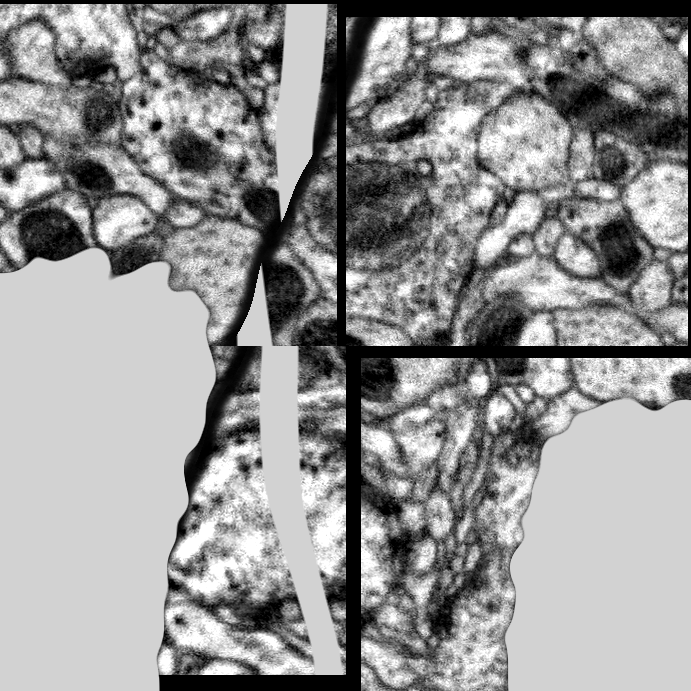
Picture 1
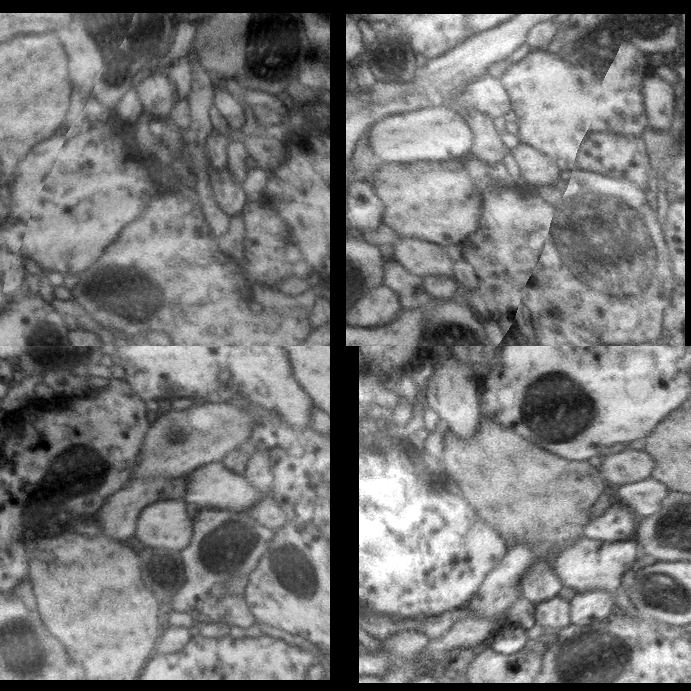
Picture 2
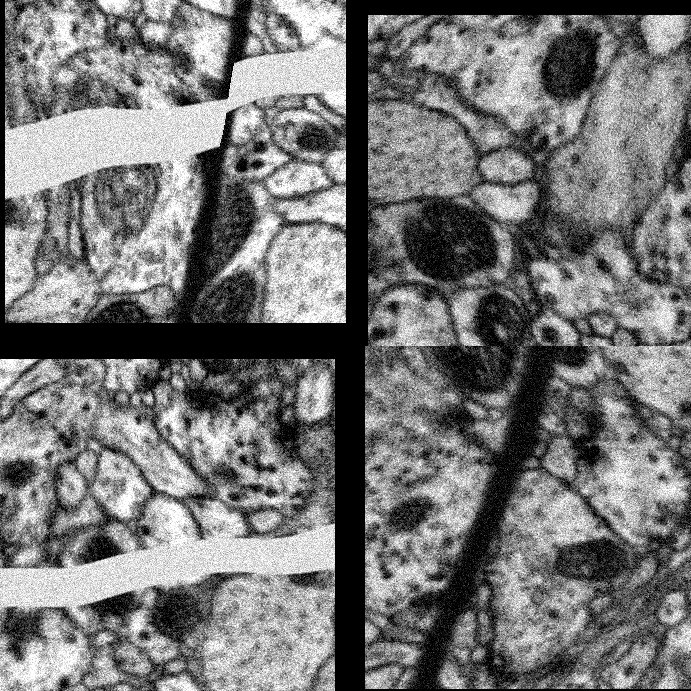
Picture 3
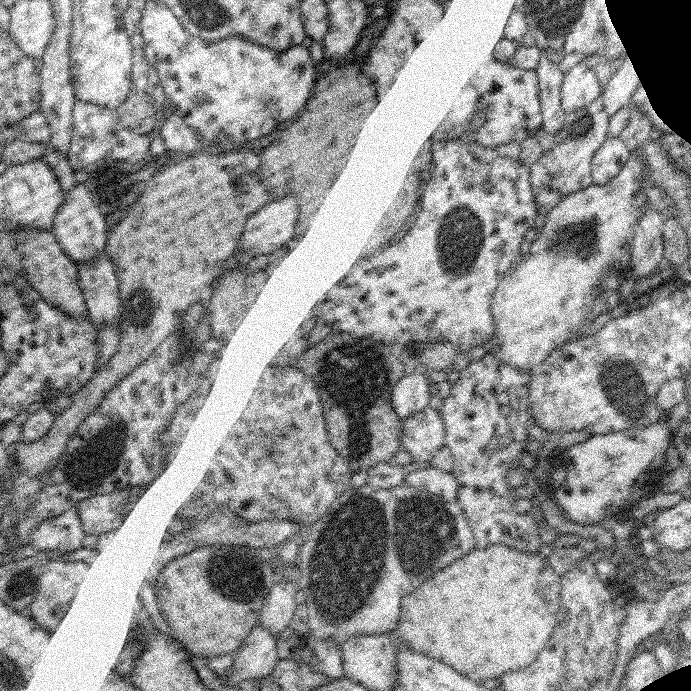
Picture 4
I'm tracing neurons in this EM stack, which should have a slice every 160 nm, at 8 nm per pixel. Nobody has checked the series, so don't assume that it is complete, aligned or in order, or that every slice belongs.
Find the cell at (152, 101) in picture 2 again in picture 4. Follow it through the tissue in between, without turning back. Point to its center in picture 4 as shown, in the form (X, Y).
(429, 477)

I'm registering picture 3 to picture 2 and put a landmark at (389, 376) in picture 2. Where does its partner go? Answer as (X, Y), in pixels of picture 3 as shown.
(375, 374)

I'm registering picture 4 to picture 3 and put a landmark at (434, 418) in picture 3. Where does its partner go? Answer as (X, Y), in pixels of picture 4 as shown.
(394, 298)

